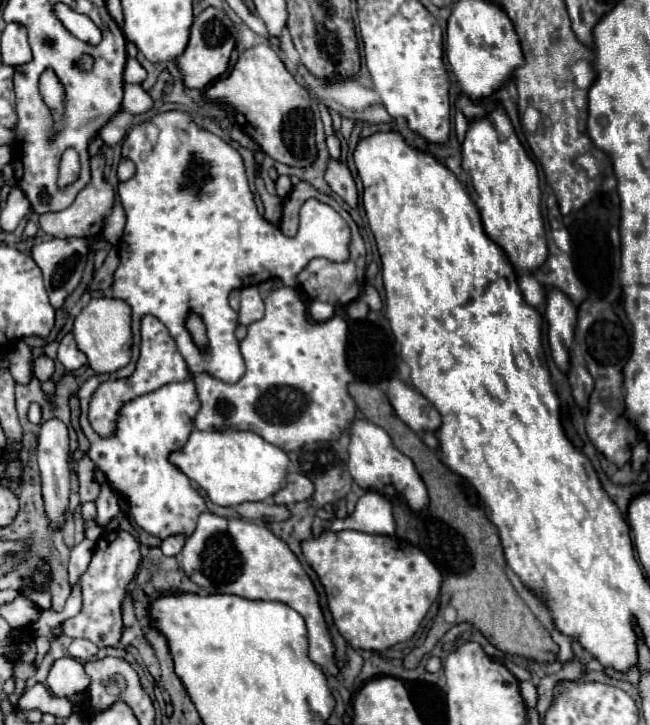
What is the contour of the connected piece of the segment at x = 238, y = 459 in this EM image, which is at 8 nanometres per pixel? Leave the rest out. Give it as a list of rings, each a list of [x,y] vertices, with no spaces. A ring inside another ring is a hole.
[[[192,431],[180,451],[170,453],[170,463],[196,481],[212,503],[222,507],[244,501],[264,501],[284,487],[288,455],[250,431]]]

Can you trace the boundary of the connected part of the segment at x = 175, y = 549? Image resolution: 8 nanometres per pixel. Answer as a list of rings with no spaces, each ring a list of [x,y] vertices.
[[[168,537],[168,539],[162,541],[160,549],[162,549],[162,553],[164,553],[166,557],[178,557],[180,549],[184,547],[184,541],[186,541],[184,537]]]

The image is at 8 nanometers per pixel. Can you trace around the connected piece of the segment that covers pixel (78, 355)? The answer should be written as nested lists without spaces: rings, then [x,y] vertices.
[[[72,333],[64,335],[60,345],[58,345],[58,361],[66,367],[66,371],[76,371],[78,367],[82,367],[86,363],[84,353],[76,347]]]

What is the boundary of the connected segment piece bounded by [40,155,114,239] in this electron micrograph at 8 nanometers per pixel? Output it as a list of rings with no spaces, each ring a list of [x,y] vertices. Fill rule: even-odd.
[[[96,155],[90,159],[92,165],[92,183],[88,187],[84,187],[78,197],[74,199],[74,203],[58,213],[44,213],[40,215],[40,229],[54,238],[68,239],[71,237],[92,237],[94,233],[100,233],[102,229],[102,221],[104,217],[112,211],[114,205],[114,189],[110,183],[104,181],[102,171],[104,171],[104,157]]]

